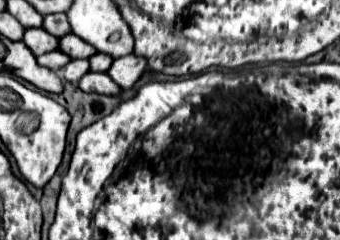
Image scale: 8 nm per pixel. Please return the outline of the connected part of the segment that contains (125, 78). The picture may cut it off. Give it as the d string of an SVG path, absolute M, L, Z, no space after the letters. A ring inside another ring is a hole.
M125 55L113 61L113 65L109 67L109 75L111 79L121 87L121 89L131 89L137 79L143 75L147 67L147 59L139 57L139 55Z

